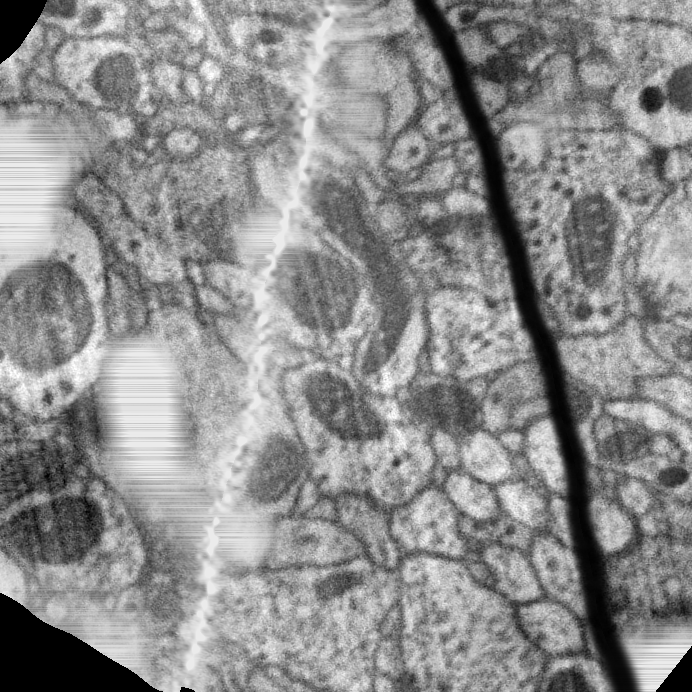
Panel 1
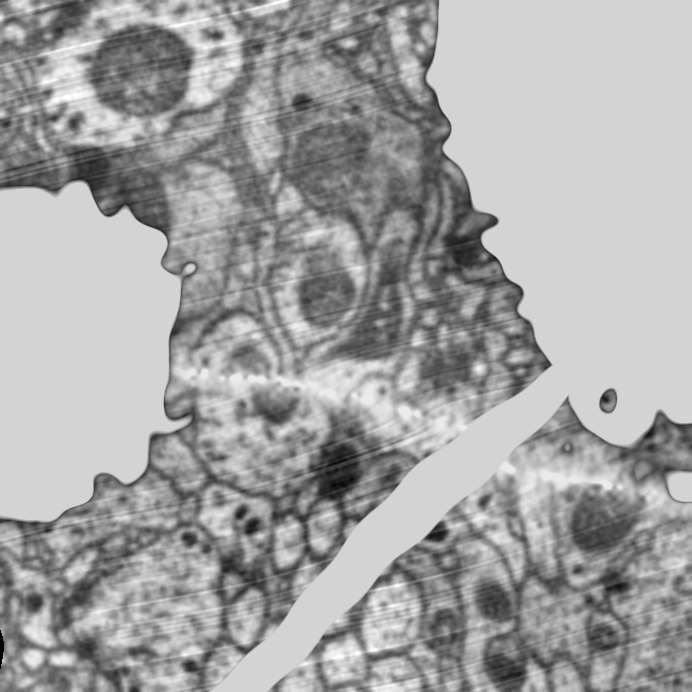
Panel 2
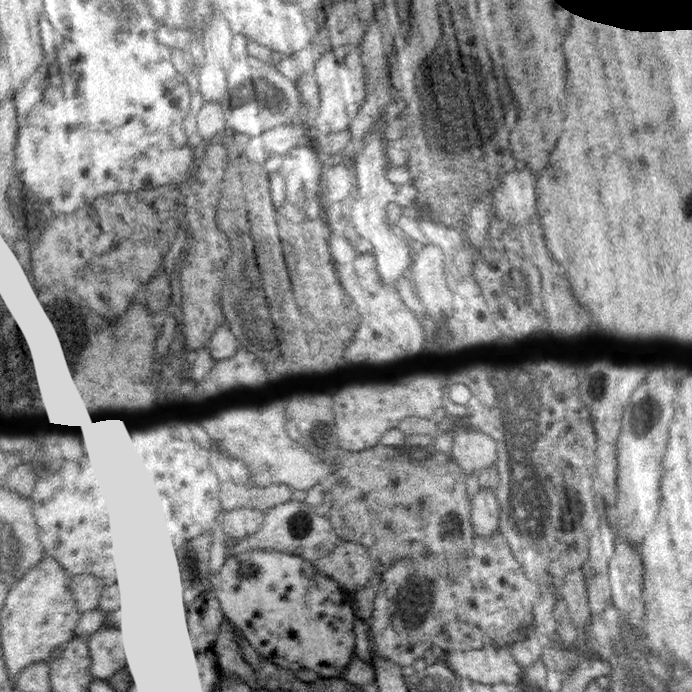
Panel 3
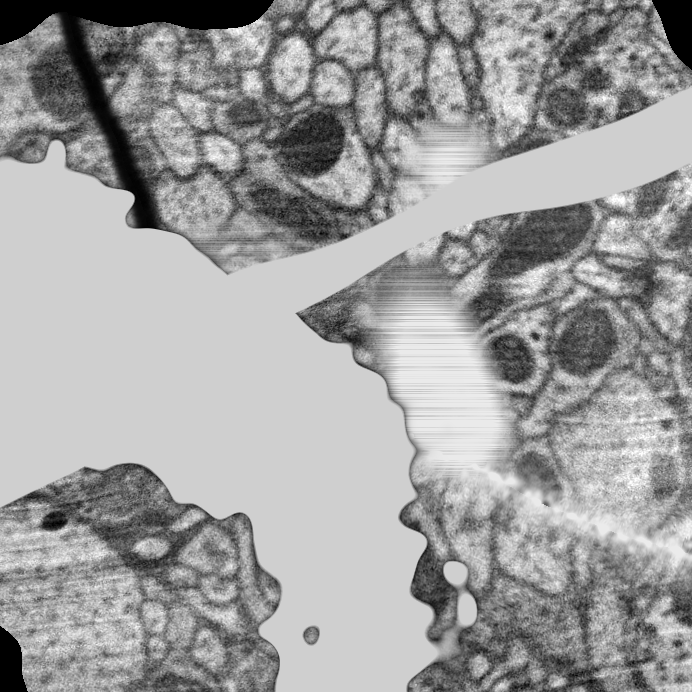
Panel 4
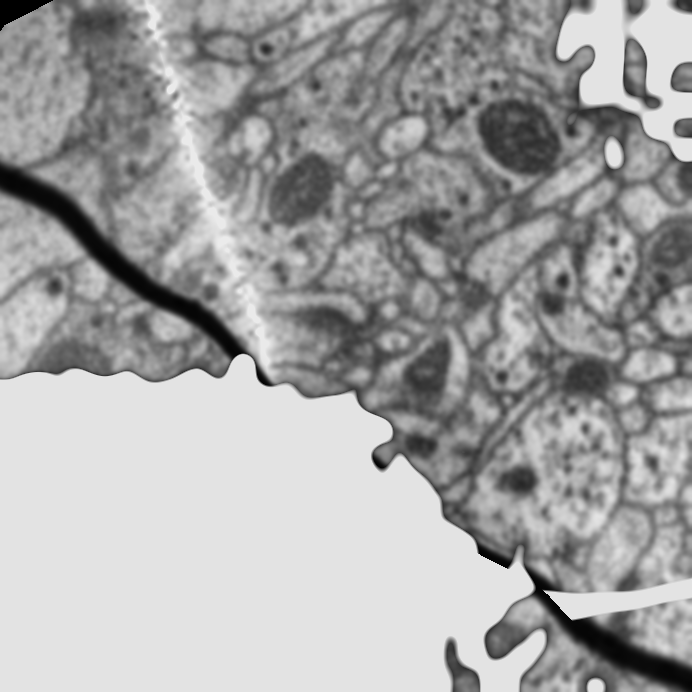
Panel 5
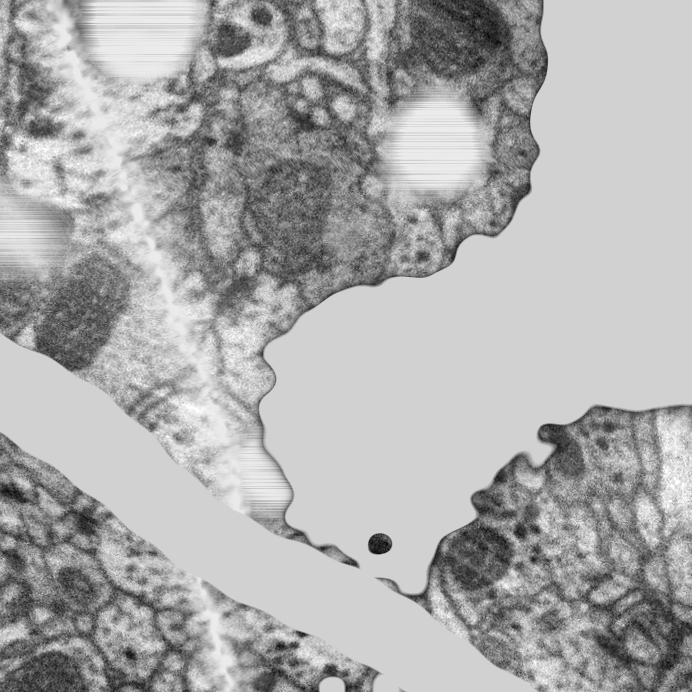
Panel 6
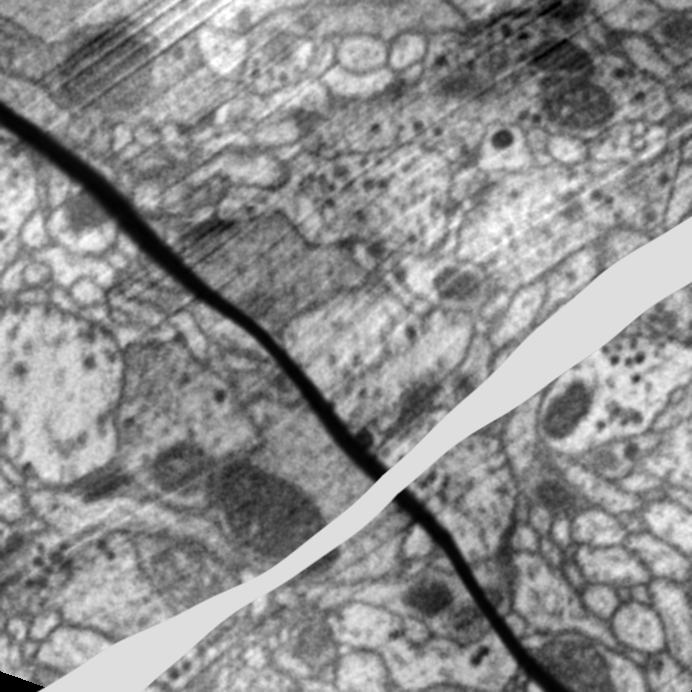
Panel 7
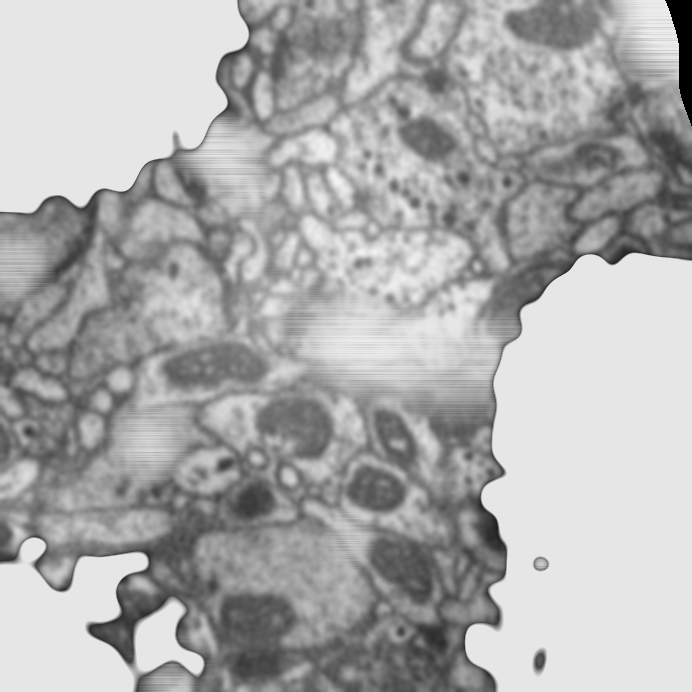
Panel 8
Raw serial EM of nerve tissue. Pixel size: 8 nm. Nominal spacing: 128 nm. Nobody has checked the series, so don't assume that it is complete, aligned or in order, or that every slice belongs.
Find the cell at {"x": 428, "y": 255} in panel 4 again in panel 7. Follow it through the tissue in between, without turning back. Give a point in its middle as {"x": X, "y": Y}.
{"x": 594, "y": 526}

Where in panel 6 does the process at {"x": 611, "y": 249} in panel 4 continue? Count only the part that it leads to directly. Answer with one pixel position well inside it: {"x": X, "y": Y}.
{"x": 82, "y": 586}

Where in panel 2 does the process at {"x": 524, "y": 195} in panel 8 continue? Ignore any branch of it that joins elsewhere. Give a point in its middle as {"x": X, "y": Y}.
{"x": 553, "y": 619}

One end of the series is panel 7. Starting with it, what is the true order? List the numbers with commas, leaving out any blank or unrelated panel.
7, 3, 6, 5, 2, 1, 8, 4

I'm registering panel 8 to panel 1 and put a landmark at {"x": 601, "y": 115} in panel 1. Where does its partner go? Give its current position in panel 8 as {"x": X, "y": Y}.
{"x": 357, "y": 75}

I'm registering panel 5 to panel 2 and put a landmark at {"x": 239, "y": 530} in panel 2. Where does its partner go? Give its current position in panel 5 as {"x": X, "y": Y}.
{"x": 659, "y": 459}

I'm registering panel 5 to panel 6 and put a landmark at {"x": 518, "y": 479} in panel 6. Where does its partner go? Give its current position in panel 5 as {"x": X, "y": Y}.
{"x": 435, "y": 137}

